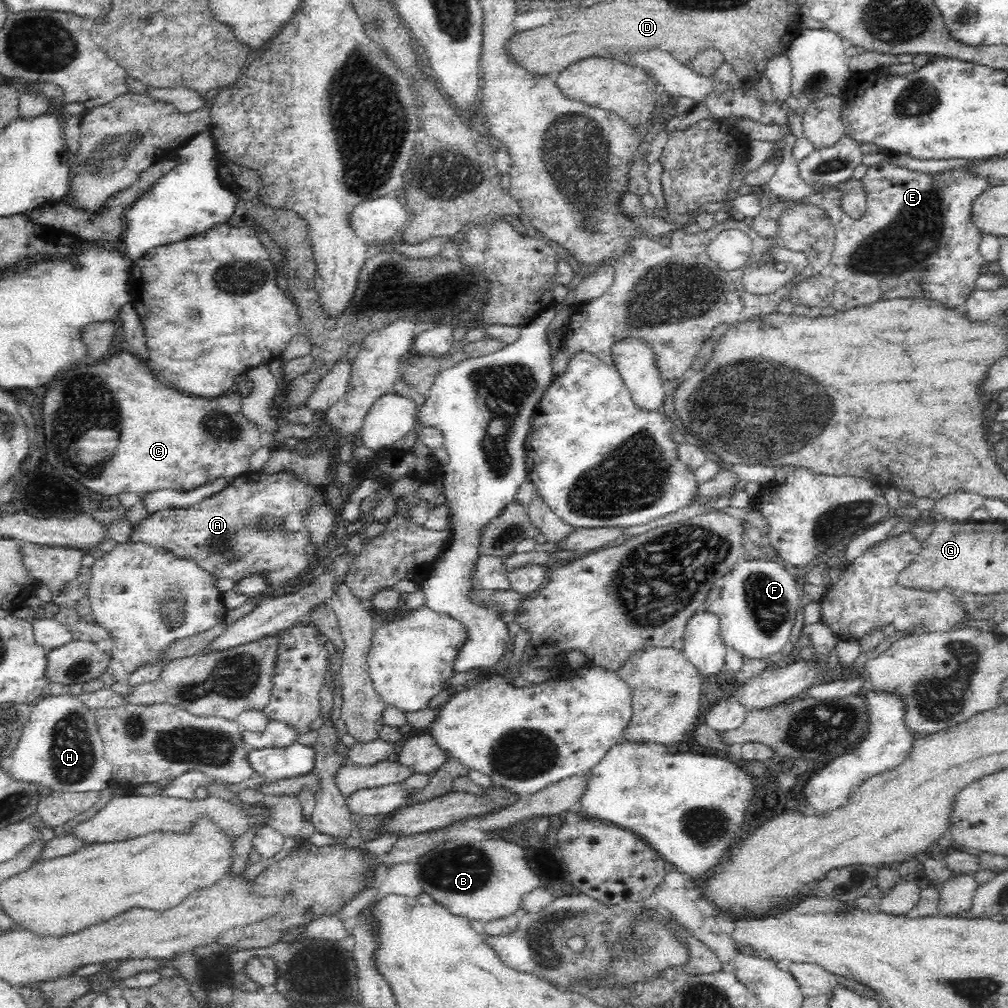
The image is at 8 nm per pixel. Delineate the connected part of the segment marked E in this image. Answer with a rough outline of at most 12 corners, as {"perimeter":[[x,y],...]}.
{"perimeter":[[868,167],[858,218],[838,192],[816,275],[795,305],[878,300],[960,308],[977,289],[983,234],[959,172]]}

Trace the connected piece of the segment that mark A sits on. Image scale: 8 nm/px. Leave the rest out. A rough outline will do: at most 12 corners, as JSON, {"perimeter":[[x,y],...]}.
{"perimeter":[[244,473],[129,539],[217,578],[285,586],[311,562],[315,486]]}

